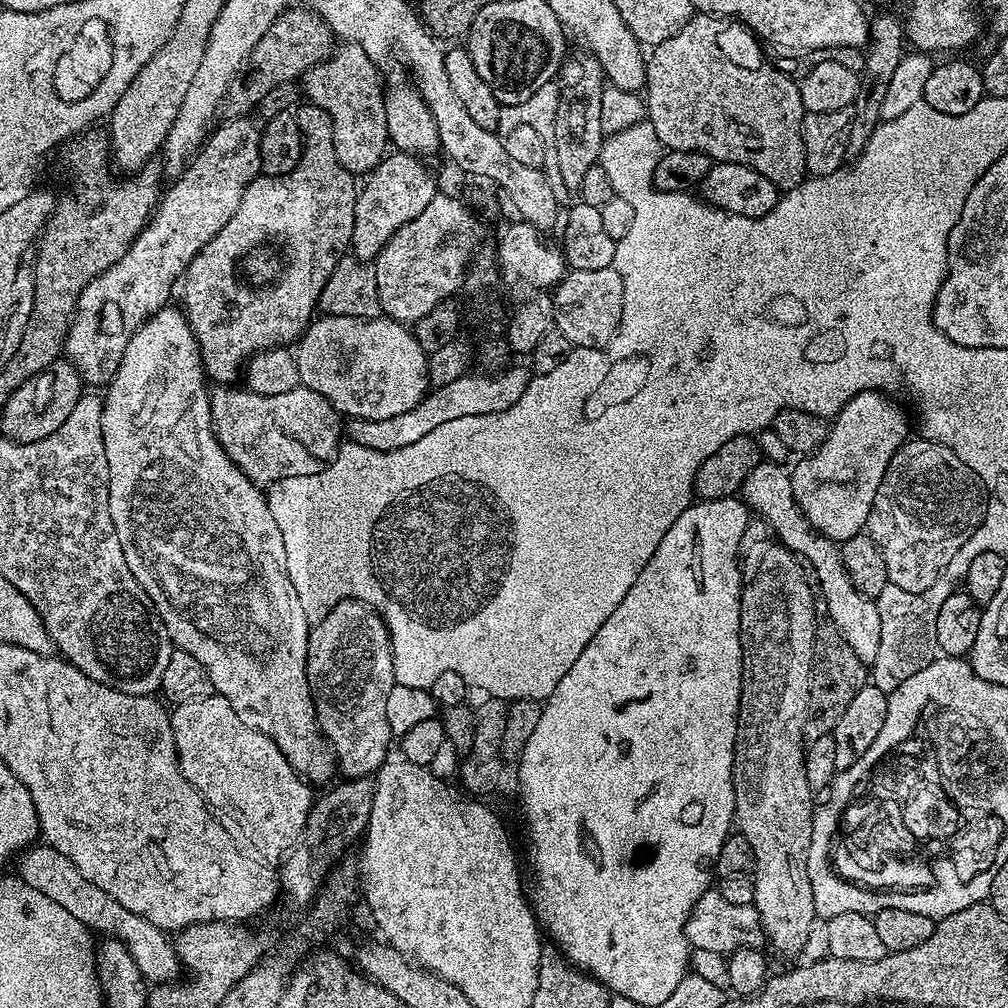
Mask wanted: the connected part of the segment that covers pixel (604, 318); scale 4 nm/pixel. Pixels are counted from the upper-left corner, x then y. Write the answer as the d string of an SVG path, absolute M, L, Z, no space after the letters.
M615 267L602 270L569 271L551 293L554 306L554 328L573 346L603 348L616 336L624 305L624 283Z

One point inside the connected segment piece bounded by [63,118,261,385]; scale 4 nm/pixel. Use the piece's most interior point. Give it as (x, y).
(115, 304)

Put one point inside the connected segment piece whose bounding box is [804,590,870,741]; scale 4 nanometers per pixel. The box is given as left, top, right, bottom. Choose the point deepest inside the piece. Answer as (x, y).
(837, 674)

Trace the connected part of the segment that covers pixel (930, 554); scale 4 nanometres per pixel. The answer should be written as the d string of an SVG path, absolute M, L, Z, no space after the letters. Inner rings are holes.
M909 439L890 458L868 515L866 534L878 546L886 562L889 584L907 592L924 592L941 579L956 555L984 521L986 497L972 471L954 450L936 440Z

